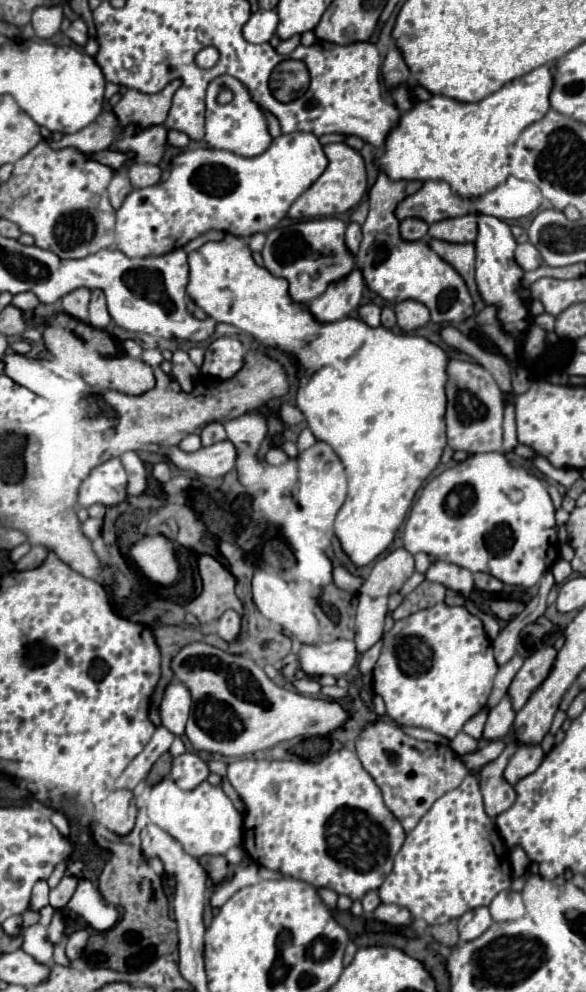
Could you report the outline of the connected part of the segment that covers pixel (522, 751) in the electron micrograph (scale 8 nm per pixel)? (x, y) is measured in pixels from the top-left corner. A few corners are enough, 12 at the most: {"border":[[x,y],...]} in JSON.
{"border":[[519,745],[505,769],[505,779],[533,773],[543,755],[541,745]]}

